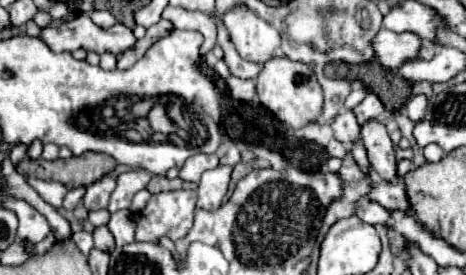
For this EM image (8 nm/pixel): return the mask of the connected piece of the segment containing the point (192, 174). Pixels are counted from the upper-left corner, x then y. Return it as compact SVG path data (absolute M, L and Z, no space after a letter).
M204 153L192 155L192 157L186 159L184 167L180 169L180 179L198 183L200 177L202 177L202 173L208 171L208 169L214 169L218 163L220 163L220 161L218 161L216 155L204 155Z

